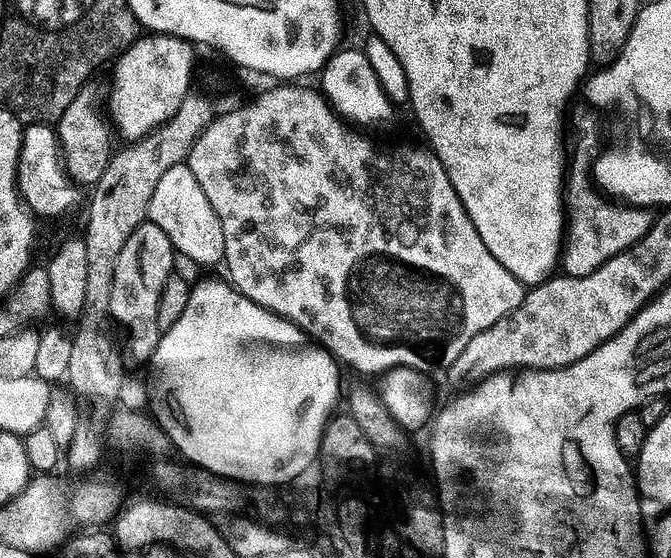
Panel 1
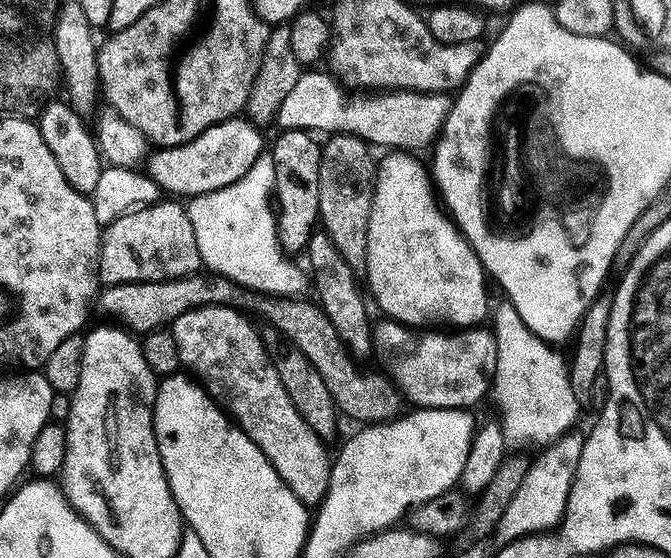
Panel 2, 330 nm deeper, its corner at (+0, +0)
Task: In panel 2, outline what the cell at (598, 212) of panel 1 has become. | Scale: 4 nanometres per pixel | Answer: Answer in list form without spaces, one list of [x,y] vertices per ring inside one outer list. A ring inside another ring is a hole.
[[[310,70],[301,73],[298,85],[286,101],[281,106],[277,116],[277,125],[283,131],[290,129],[302,129],[311,132],[328,132],[327,134],[351,135],[357,136],[376,147],[388,148],[390,152],[405,152],[409,154],[418,154],[420,150],[429,151],[440,133],[444,130],[444,124],[448,120],[450,110],[452,109],[453,97],[447,93],[421,93],[421,92],[391,92],[369,94],[366,92],[355,93],[356,96],[348,96],[347,89],[332,76],[331,73],[320,72],[322,70]]]

